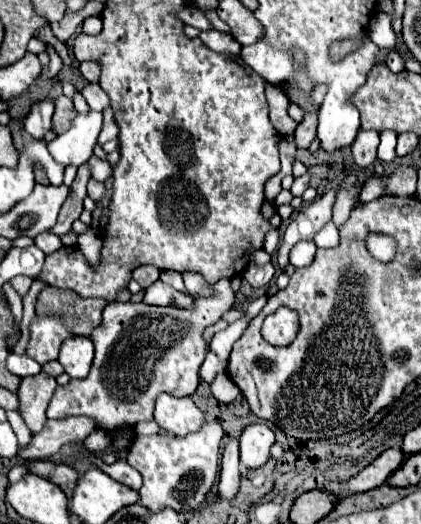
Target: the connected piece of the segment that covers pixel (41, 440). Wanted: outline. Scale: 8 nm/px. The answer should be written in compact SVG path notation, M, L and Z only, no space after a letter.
M67 417L67 419L49 419L43 427L43 431L33 435L33 441L29 447L19 449L19 457L23 459L47 459L55 455L65 443L71 441L83 441L89 437L95 429L99 429L99 423L91 417Z

